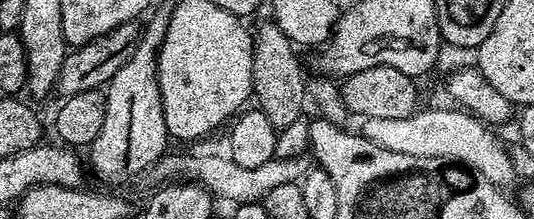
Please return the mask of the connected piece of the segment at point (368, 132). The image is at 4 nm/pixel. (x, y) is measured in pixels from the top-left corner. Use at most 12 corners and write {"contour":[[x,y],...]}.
{"contour":[[461,108],[403,120],[366,118],[367,140],[460,162],[502,188],[515,177],[506,144]]}

